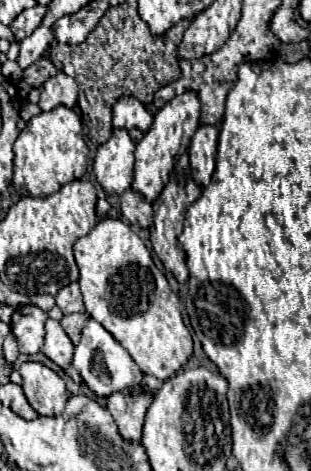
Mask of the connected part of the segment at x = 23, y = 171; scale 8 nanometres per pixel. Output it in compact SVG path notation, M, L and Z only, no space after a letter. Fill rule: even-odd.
M57 106L49 112L41 112L33 116L27 126L21 130L19 138L13 146L15 152L15 174L13 186L19 192L29 196L49 196L57 192L61 186L81 178L87 172L87 146L83 140L81 118L75 110L67 106Z

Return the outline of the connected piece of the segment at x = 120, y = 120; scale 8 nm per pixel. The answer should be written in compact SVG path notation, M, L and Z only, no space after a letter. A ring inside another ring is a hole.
M121 96L121 100L117 100L117 104L113 106L113 126L115 128L139 128L143 132L147 132L151 128L153 122L153 114L147 110L147 106L143 102L139 102L133 96Z

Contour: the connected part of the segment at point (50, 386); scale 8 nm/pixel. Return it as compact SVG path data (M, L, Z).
M25 362L19 368L23 376L23 392L29 404L41 416L57 416L63 412L69 398L65 390L65 380L41 362Z

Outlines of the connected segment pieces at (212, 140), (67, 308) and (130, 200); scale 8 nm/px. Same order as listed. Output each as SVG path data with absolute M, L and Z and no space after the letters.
M199 126L191 138L189 146L189 160L191 160L191 176L197 184L207 186L211 174L215 170L215 154L217 154L217 126Z
M71 282L67 284L65 288L61 288L55 296L57 300L57 306L63 310L63 314L73 314L73 312L85 312L85 306L83 306L83 298L81 298L81 292L79 292L79 284L77 282Z
M125 190L121 196L121 212L129 220L129 224L137 228L149 228L153 222L153 208L151 204L135 190Z

